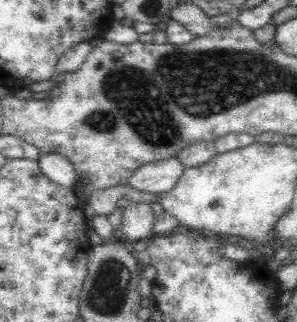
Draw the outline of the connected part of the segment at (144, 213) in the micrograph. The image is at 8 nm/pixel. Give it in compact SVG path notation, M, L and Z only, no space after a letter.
M129 201L123 208L123 220L117 238L132 243L149 239L154 235L152 226L155 217L149 203Z

